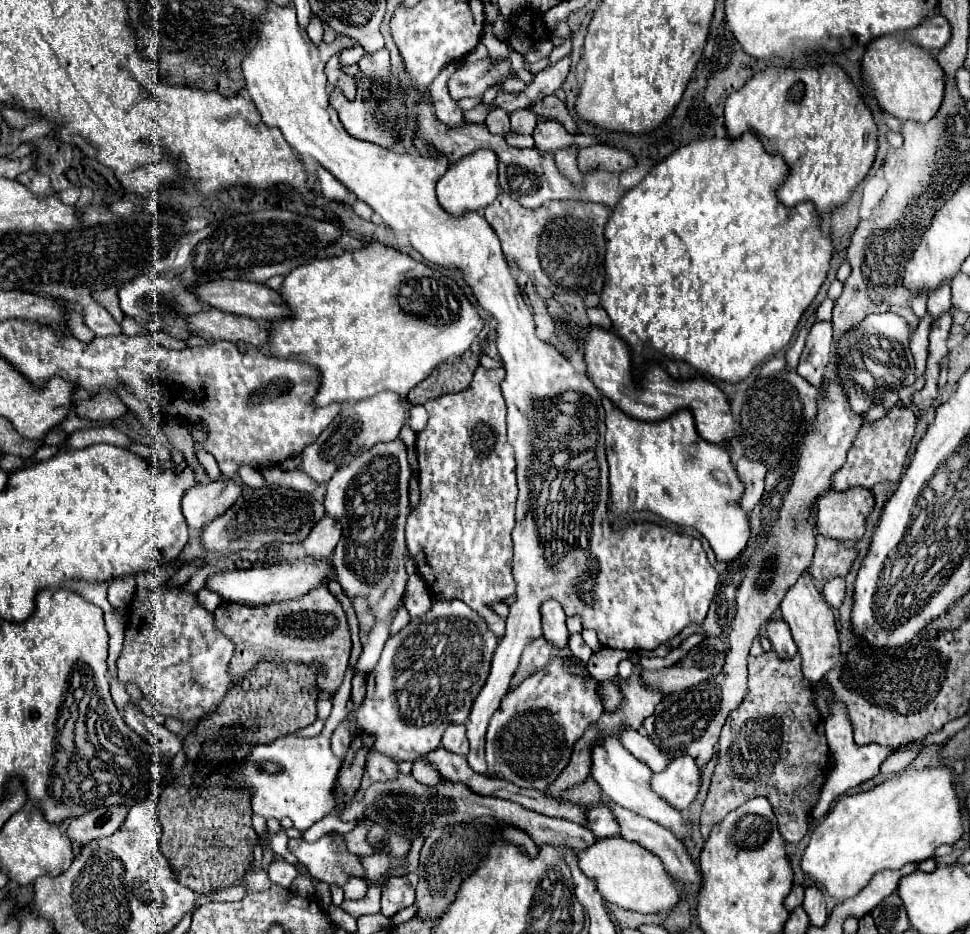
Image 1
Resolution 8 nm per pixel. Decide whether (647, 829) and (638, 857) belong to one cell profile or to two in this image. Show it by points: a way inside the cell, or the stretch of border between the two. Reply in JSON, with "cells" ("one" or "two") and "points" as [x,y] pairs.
{"cells":"two","points":[[620,835],[631,842],[636,842],[639,846],[658,856],[661,864],[663,864],[663,868],[669,873],[672,881],[677,883]]}

